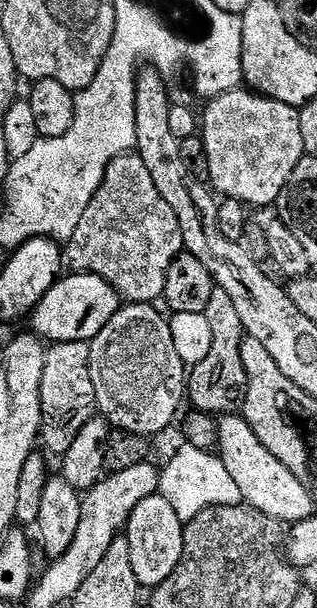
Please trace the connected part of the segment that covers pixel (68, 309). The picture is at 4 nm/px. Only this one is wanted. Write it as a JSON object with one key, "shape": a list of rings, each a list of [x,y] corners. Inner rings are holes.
{"shape":[[[68,273],[57,279],[46,297],[38,301],[30,316],[30,327],[40,339],[49,344],[91,344],[92,339],[98,337],[102,329],[106,329],[110,317],[114,317],[114,313],[118,313],[121,306],[120,294],[109,283],[102,281],[102,277]]]}

